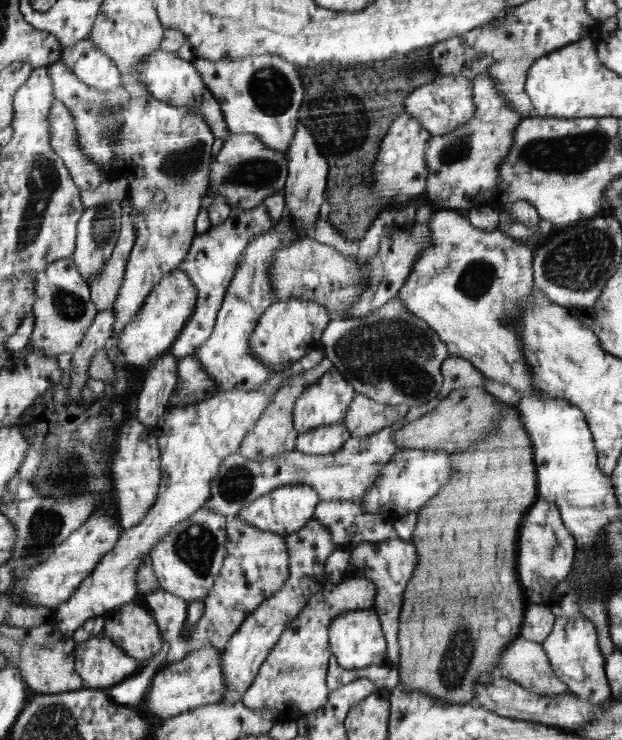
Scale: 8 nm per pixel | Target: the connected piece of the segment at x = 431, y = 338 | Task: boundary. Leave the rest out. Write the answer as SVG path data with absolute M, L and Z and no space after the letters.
M397 296L367 318L330 322L320 340L319 350L324 352L323 356L333 363L356 393L362 393L378 403L409 407L434 401L443 388L443 363L451 357L446 343L426 323L409 314Z

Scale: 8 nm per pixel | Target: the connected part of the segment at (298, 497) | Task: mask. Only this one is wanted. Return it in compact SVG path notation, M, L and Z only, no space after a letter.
M302 484L282 486L271 493L256 498L247 508L240 510L237 515L246 523L258 527L263 531L283 535L284 537L304 529L307 523L314 518L316 505L319 504L319 495L311 487Z

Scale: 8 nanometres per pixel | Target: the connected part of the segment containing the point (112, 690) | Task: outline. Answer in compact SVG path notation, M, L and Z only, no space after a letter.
M156 661L146 663L144 670L136 674L134 678L128 678L126 682L120 682L120 685L109 687L106 691L108 698L116 704L130 705L133 708L141 708L140 703L144 695L148 694L152 679L156 672L160 671L160 664Z

